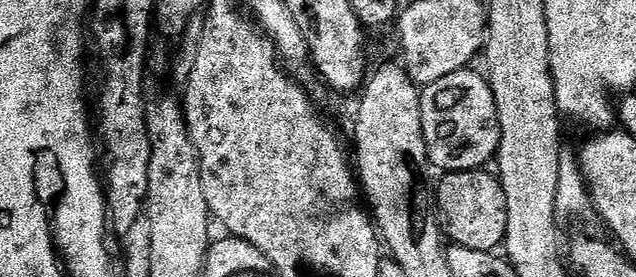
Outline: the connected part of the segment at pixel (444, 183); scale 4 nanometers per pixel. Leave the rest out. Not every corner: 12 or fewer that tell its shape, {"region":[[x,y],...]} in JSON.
{"region":[[497,175],[437,183],[445,233],[467,249],[503,245],[509,214]]}

